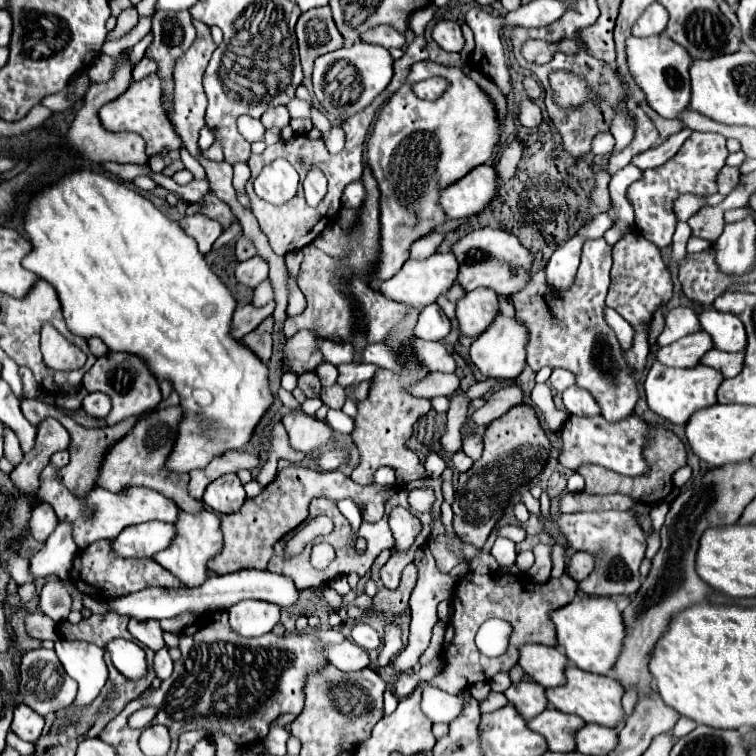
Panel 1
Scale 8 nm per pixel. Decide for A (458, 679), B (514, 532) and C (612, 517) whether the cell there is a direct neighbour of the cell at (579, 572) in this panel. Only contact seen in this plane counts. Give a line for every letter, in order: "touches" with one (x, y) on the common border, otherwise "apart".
A: touches (571, 577)
B: apart
C: touches (593, 559)

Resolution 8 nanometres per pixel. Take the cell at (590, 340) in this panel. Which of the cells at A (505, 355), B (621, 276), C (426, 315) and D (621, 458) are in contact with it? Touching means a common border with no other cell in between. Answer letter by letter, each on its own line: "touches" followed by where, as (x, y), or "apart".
A: touches (528, 336)
B: touches (610, 276)
C: apart
D: touches (617, 420)

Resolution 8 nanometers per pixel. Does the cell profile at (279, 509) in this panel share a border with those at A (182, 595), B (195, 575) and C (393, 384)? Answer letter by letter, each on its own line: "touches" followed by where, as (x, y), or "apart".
A: touches (237, 571)
B: touches (221, 548)
C: touches (357, 482)

